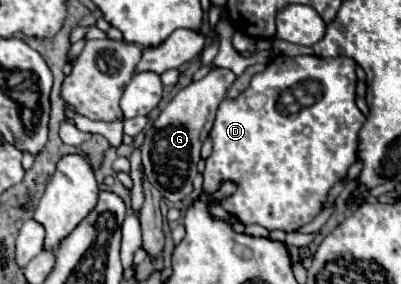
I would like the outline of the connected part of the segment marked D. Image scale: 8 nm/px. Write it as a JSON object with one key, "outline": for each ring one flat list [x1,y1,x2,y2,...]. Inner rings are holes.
{"outline":[[274,57,262,73,252,77,250,87,236,99,224,99,210,131,214,149,206,159,204,191,218,189,222,179,238,183,238,191,222,201,222,207,244,225,258,223,270,231,296,231,310,223,328,199,330,189,348,173,356,161,358,131,366,117,356,107,356,61,350,57],[304,129,310,129,306,135]]}

